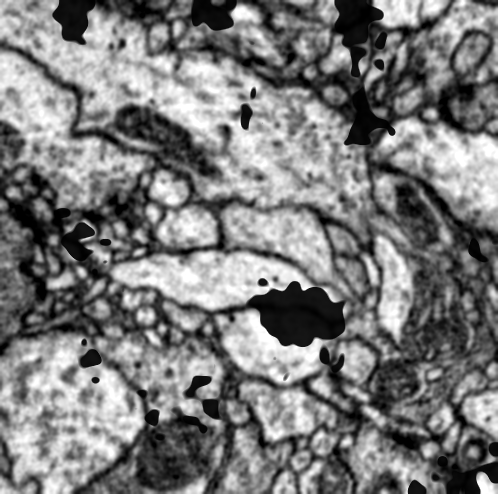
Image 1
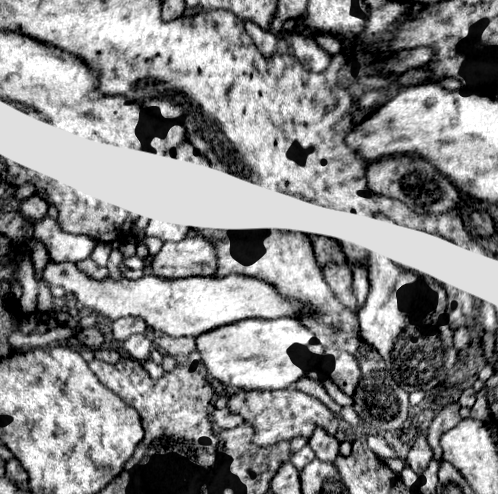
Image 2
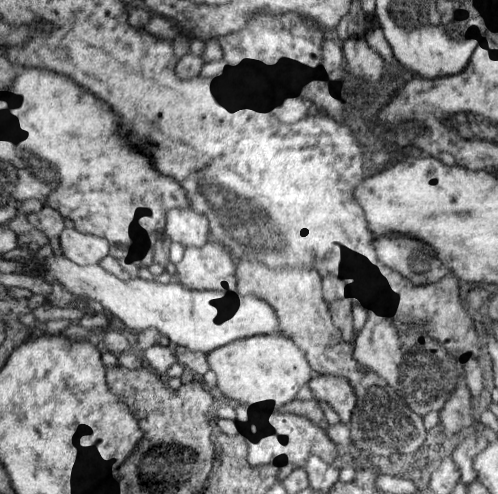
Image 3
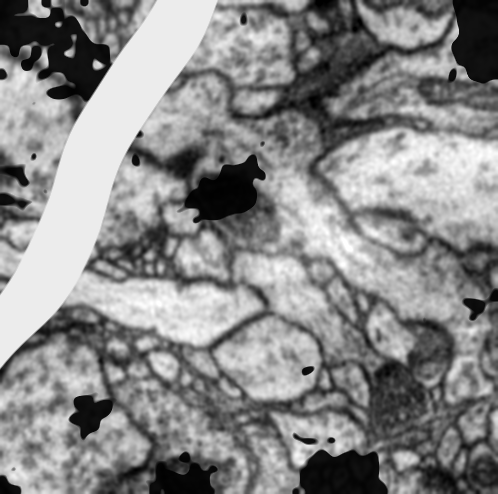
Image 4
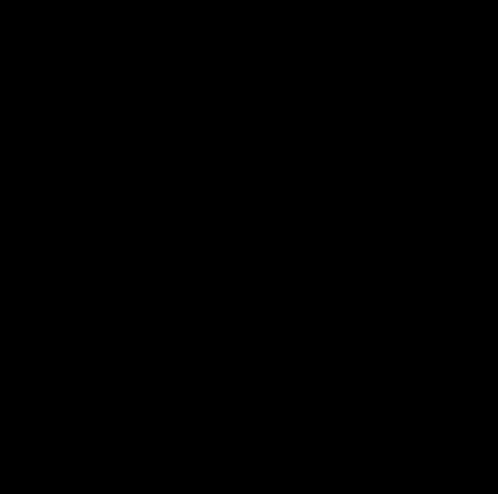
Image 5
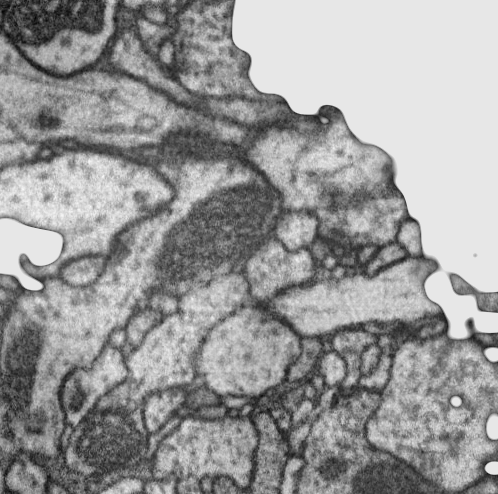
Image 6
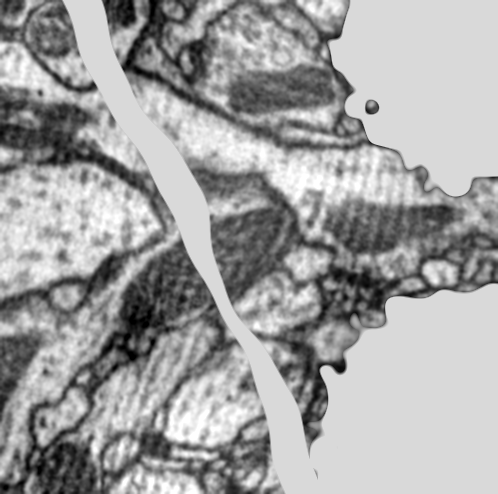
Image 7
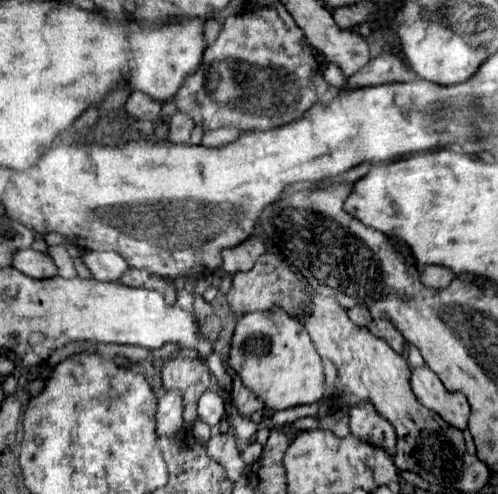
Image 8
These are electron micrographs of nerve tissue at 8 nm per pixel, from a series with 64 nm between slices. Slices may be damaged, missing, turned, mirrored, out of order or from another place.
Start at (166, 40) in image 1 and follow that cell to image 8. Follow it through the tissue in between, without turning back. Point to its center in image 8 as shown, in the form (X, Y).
(179, 127)

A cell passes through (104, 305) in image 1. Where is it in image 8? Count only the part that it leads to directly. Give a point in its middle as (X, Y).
(168, 412)

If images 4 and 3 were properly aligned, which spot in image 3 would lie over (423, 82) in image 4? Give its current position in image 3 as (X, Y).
(446, 114)

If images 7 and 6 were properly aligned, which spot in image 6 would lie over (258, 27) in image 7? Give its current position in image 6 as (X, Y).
(223, 4)

